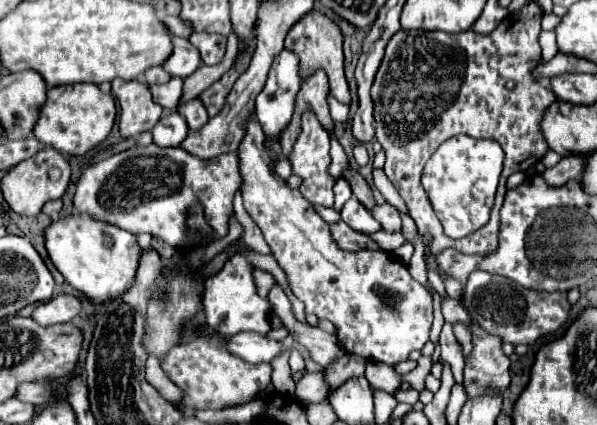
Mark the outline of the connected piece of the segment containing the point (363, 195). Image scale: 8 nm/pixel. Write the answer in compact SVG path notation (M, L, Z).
M348 171L346 175L344 175L346 179L348 179L348 183L350 183L350 187L352 187L352 193L354 193L354 197L368 209L368 211L372 211L372 207L374 207L374 199L372 199L372 189L368 187L368 183L364 181L364 177L360 177L356 171Z

